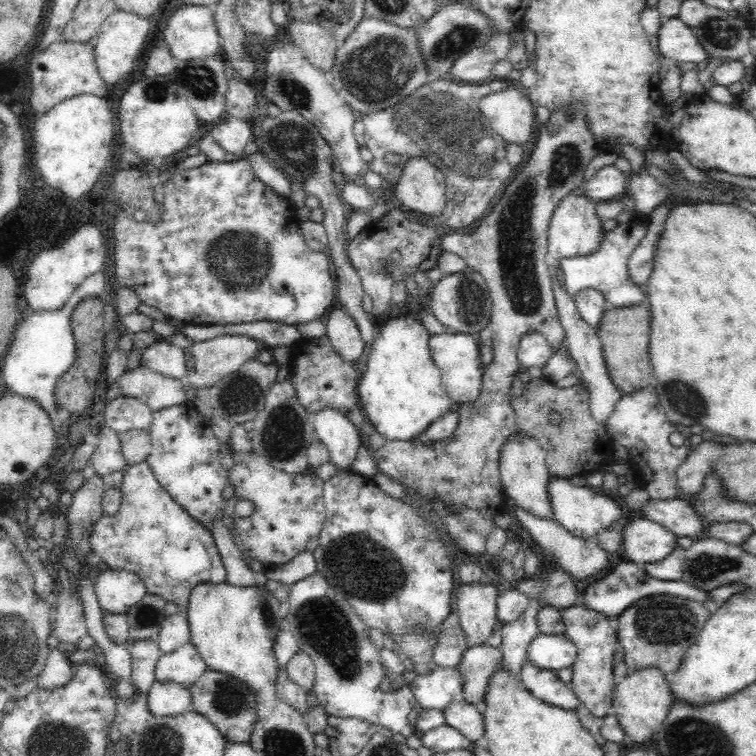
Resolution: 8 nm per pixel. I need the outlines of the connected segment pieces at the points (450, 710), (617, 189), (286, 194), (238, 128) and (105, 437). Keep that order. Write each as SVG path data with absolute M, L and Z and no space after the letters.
M465 700L455 701L442 710L446 725L459 730L471 743L484 734L482 713Z
M614 164L606 165L584 180L579 192L595 202L618 199L628 193L628 179Z
M259 150L247 159L252 163L255 175L269 186L278 196L289 199L292 194L293 181L278 167L275 167Z
M229 115L215 122L209 134L226 153L232 152L234 156L238 156L237 158L242 158L244 146L253 140L250 123Z
M104 425L97 435L100 439L100 444L98 444L94 455L91 457L96 476L103 478L117 470L122 471L126 468L128 465L124 461L121 452L121 434Z

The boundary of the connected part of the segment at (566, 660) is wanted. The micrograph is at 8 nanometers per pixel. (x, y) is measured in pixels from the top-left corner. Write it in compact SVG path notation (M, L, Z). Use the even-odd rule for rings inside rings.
M538 633L530 642L527 660L542 669L570 668L577 657L576 645L564 635Z

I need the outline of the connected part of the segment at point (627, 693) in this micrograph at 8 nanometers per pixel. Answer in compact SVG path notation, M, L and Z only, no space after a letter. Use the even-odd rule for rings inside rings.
M656 667L643 668L626 675L615 687L612 713L616 715L627 734L627 741L629 739L633 742L648 740L668 716L673 704L673 693L666 681L666 675L668 674L664 674Z

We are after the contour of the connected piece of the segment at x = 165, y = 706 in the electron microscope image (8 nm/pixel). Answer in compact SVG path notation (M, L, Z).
M156 681L148 690L148 709L156 716L182 714L191 708L191 691L176 682Z

